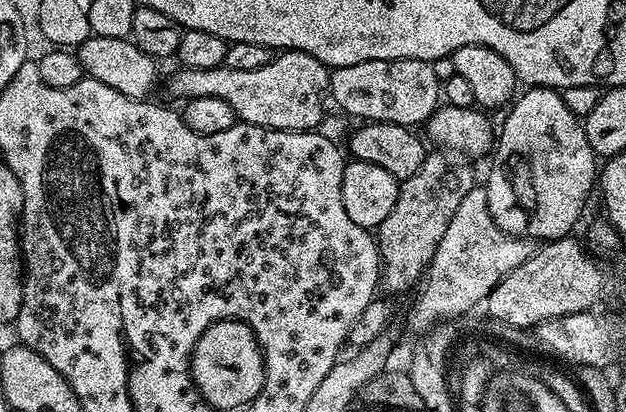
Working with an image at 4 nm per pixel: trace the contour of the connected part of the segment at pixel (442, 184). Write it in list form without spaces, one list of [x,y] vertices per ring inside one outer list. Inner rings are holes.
[[[430,151],[424,163],[420,163],[420,171],[401,182],[396,207],[392,207],[388,219],[384,219],[376,230],[383,294],[402,293],[417,277],[419,280],[425,274],[436,247],[440,247],[440,239],[444,239],[444,231],[448,231],[448,223],[452,223],[456,207],[460,207],[460,199],[475,188],[474,173],[466,165],[469,165],[467,158],[461,155]]]

